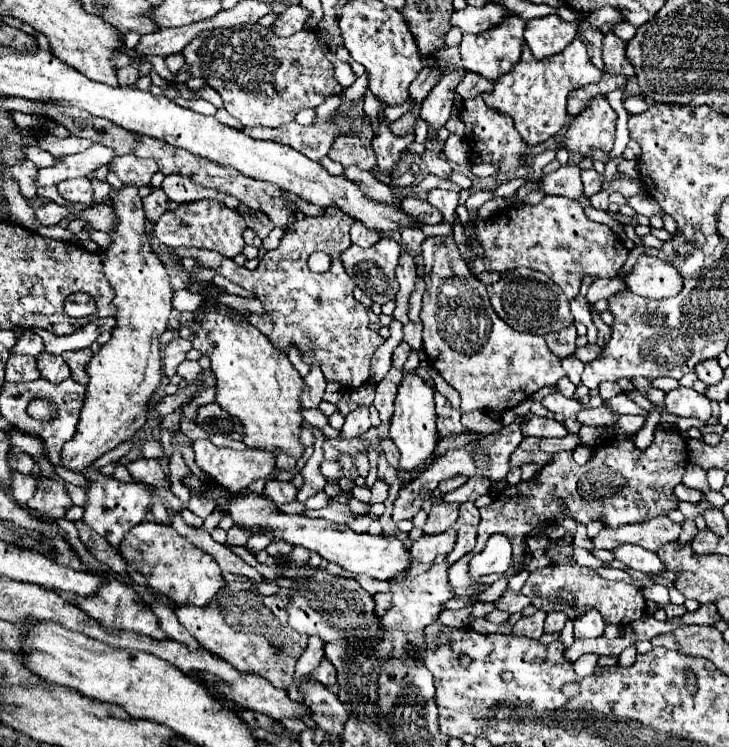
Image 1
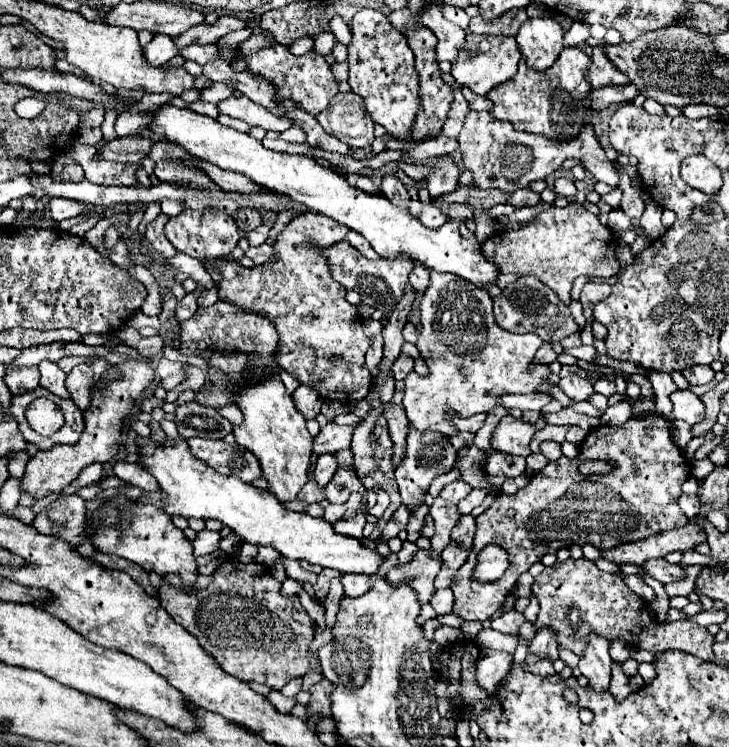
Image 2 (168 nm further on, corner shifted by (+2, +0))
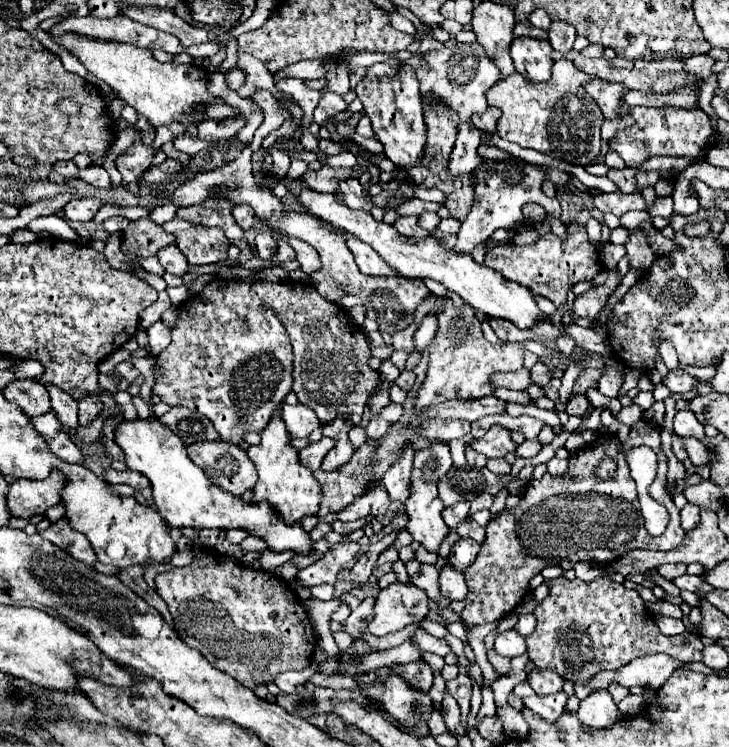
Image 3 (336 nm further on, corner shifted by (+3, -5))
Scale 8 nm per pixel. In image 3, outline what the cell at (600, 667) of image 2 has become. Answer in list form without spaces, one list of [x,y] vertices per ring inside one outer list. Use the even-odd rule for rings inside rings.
[[[594,689],[586,699],[580,701],[578,717],[582,725],[590,725],[592,729],[614,725],[620,717],[620,711],[606,689]]]

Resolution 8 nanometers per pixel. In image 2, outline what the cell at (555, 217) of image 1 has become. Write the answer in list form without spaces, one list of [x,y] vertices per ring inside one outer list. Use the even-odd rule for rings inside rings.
[[[571,202],[565,208],[551,206],[529,226],[511,232],[501,230],[481,246],[483,256],[497,264],[501,274],[531,274],[539,282],[545,282],[563,304],[569,304],[569,292],[575,278],[597,276],[607,280],[619,272],[615,248],[617,240],[613,238],[613,232],[605,228],[599,218],[585,210],[579,202]]]

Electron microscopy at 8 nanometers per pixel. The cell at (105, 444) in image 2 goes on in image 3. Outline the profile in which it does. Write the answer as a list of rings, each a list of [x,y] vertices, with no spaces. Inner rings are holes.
[[[52,469],[42,481],[16,479],[8,491],[8,509],[14,517],[30,519],[32,515],[44,515],[44,511],[60,503],[60,493],[66,485],[64,473]]]

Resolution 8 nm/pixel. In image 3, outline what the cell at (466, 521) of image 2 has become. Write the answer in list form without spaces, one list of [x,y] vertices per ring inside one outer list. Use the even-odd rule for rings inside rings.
[[[462,537],[458,539],[452,549],[450,549],[450,555],[448,555],[448,561],[452,563],[452,567],[456,567],[458,571],[464,571],[478,555],[478,543],[470,537]]]

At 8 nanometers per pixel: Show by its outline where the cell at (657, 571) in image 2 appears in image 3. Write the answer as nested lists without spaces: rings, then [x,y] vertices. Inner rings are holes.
[[[680,575],[676,579],[672,579],[672,583],[678,587],[678,589],[688,589],[688,591],[694,591],[696,595],[704,595],[708,591],[712,591],[712,587],[700,577],[700,575]]]

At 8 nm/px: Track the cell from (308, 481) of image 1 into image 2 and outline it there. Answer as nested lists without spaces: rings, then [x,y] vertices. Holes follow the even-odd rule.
[[[321,454],[319,460],[317,460],[317,464],[315,464],[313,478],[317,480],[319,486],[327,486],[331,482],[331,478],[333,478],[333,474],[335,474],[337,468],[339,466],[337,466],[335,454]]]

